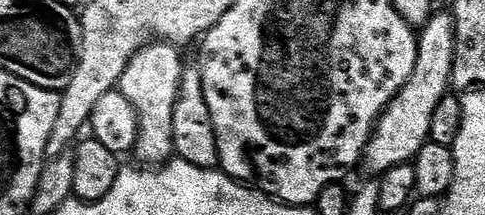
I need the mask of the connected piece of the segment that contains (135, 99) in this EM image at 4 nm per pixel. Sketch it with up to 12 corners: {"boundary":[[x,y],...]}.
{"boundary":[[134,55],[119,89],[137,110],[136,152],[174,156],[173,108],[181,77],[173,65]]}

